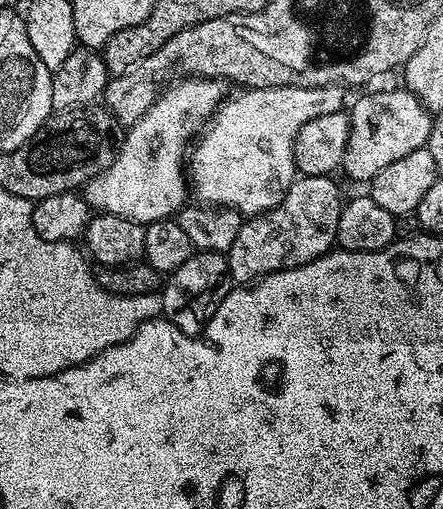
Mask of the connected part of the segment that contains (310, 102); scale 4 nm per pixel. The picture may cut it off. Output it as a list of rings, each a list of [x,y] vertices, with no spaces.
[[[329,84],[319,88],[248,88],[239,91],[239,96],[231,95],[189,153],[188,180],[193,195],[195,192],[203,205],[235,208],[246,218],[275,208],[296,179],[294,143],[300,126],[323,114],[343,111],[342,91],[339,85]]]

